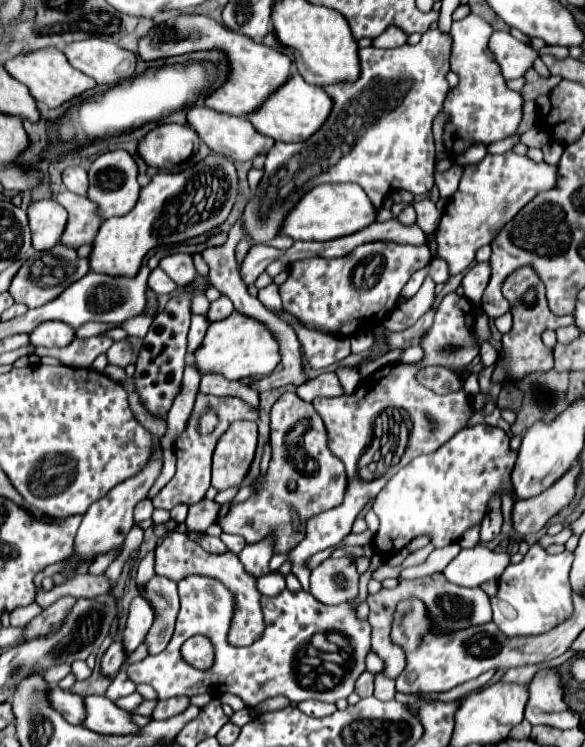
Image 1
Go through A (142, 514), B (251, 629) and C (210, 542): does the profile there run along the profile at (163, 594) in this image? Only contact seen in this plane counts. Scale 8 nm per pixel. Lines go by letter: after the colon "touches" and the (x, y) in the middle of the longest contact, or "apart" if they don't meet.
A: apart
B: touches (166, 577)
C: apart

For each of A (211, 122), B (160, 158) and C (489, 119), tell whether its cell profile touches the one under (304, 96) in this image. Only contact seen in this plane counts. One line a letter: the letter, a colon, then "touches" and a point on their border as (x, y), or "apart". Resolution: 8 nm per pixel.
A: touches (260, 132)
B: apart
C: apart

